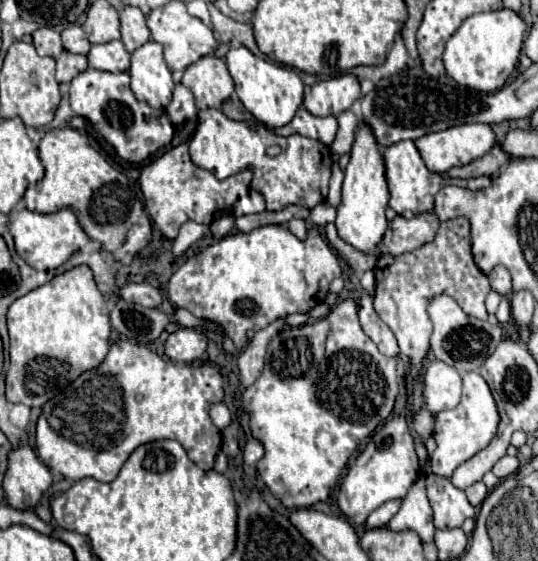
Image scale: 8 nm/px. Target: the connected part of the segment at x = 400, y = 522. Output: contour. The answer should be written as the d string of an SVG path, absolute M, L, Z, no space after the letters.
M420 475L408 495L402 501L400 511L390 519L388 525L392 531L404 531L412 529L420 535L422 541L432 541L434 539L434 523L432 523L432 509L426 497L424 489L424 475Z

